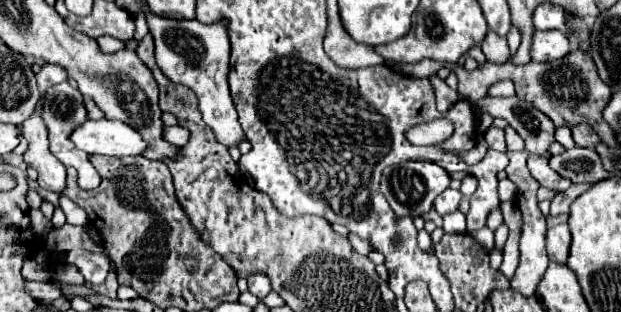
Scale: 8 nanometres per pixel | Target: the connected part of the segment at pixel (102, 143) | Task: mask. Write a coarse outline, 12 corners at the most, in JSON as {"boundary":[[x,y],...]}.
{"boundary":[[88,120],[72,142],[88,154],[138,156],[142,136],[120,120]]}

